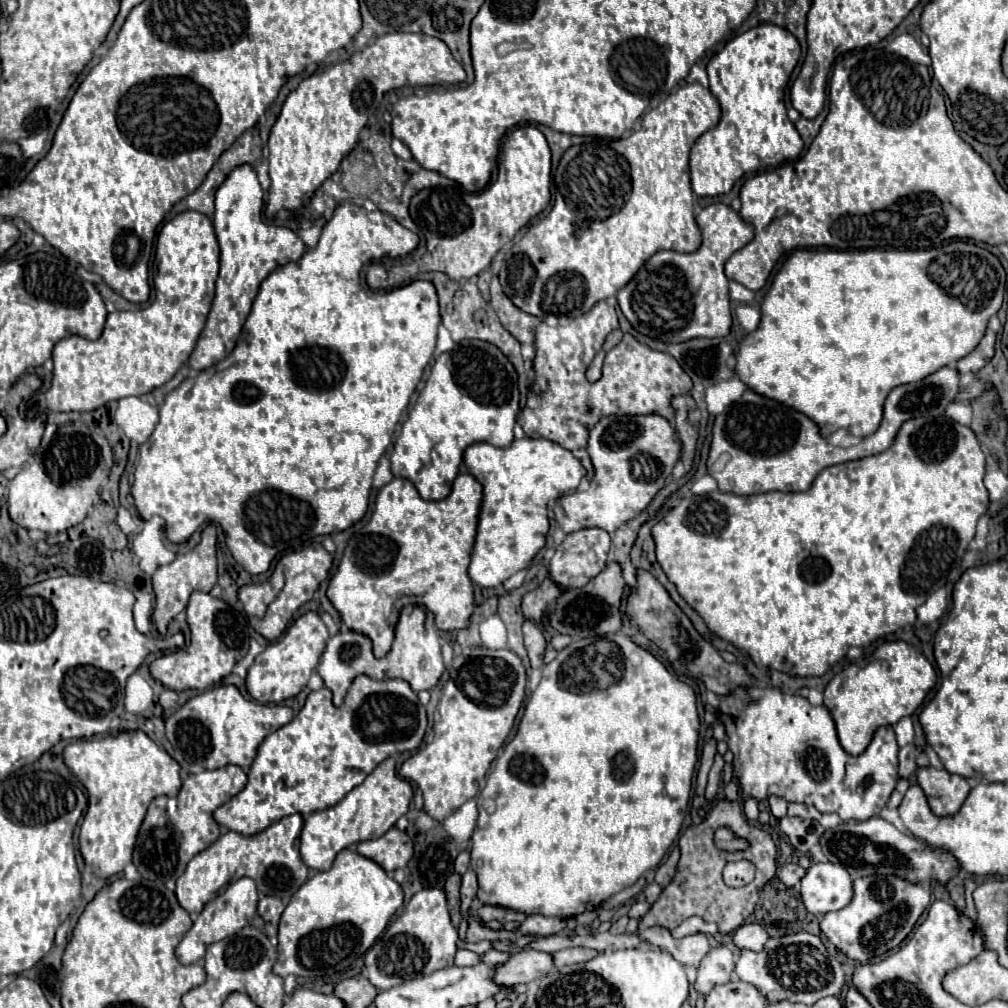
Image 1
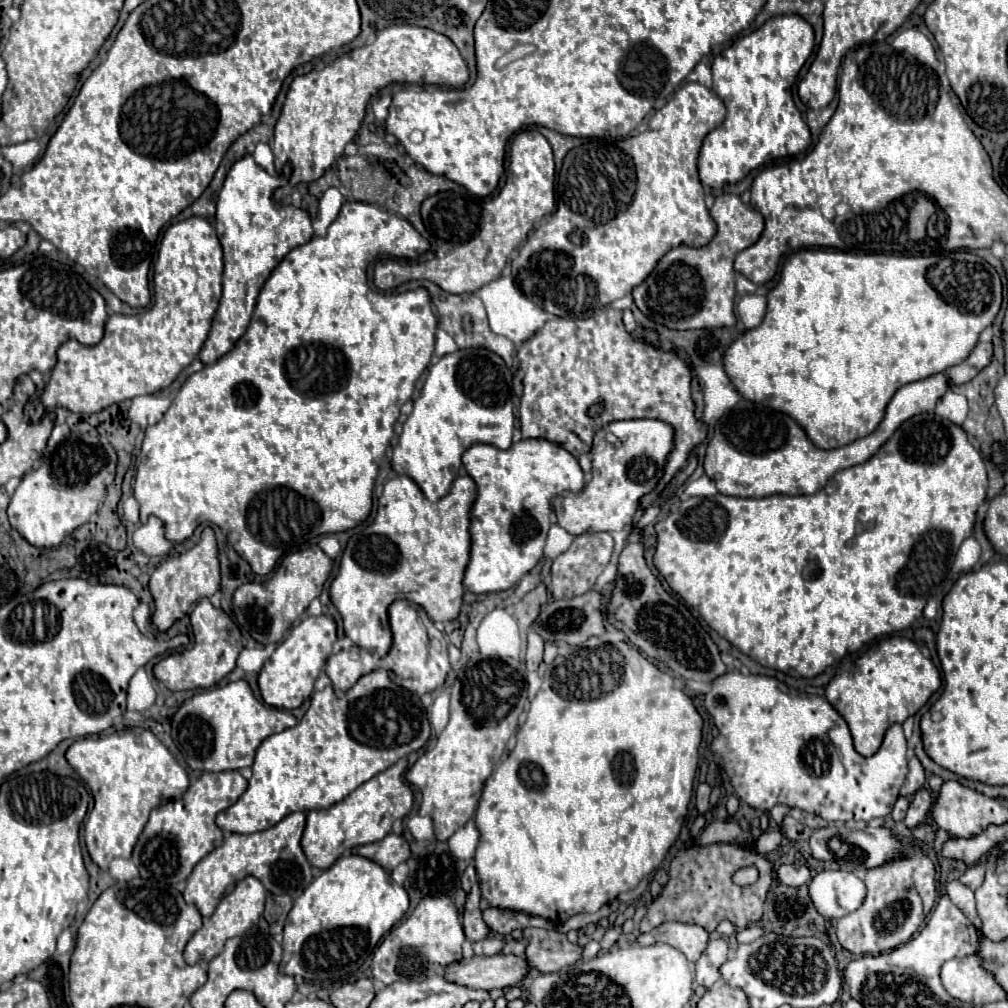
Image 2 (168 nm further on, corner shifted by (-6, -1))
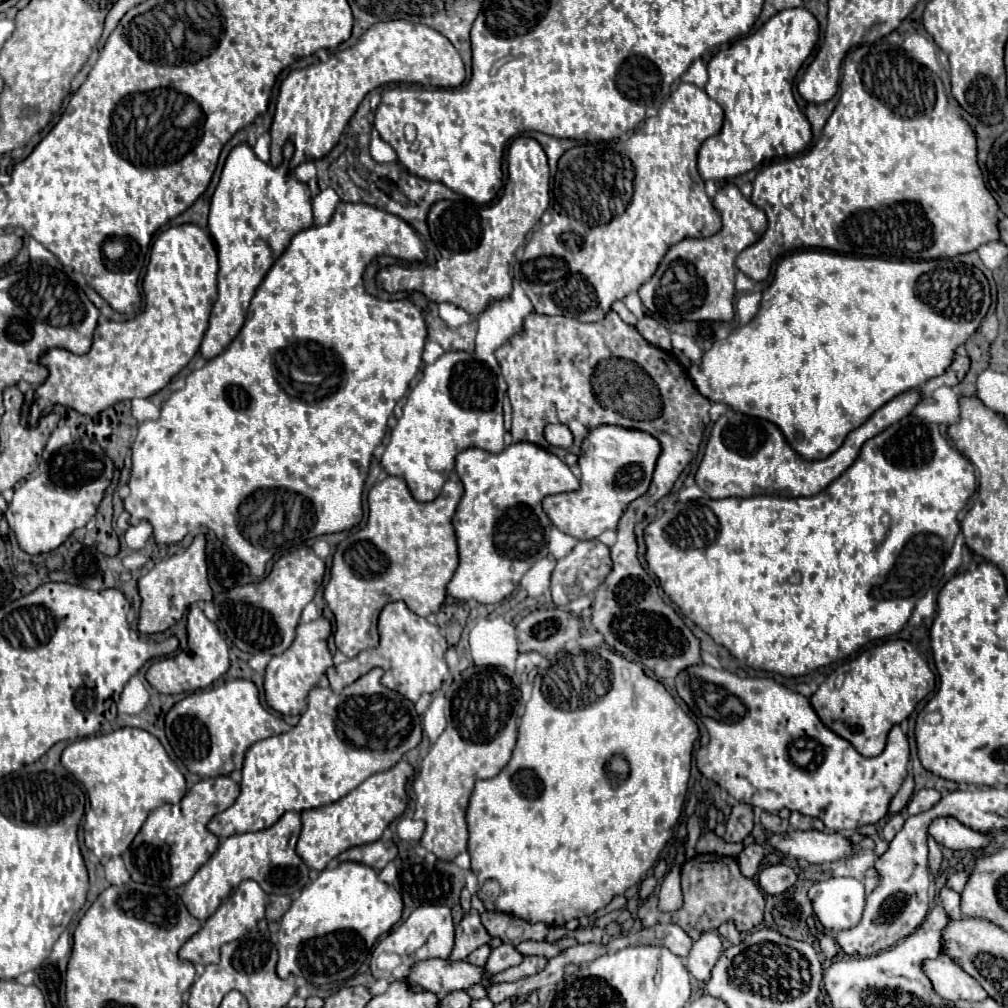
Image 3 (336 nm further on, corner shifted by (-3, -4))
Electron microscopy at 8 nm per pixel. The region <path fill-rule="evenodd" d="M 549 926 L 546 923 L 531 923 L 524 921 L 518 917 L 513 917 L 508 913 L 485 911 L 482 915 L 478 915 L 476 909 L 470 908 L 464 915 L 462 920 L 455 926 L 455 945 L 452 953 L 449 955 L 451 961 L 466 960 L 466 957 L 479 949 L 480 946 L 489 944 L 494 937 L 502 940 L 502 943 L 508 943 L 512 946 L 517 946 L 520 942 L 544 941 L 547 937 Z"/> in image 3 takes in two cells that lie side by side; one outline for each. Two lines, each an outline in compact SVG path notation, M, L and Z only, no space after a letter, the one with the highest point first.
M470 908L455 926L455 945L449 958L451 961L466 960L472 951L489 944L492 939L492 935L482 925L481 915L476 909Z
M485 911L481 915L481 922L492 937L517 946L520 942L544 941L547 937L549 926L546 923L531 923L508 913Z

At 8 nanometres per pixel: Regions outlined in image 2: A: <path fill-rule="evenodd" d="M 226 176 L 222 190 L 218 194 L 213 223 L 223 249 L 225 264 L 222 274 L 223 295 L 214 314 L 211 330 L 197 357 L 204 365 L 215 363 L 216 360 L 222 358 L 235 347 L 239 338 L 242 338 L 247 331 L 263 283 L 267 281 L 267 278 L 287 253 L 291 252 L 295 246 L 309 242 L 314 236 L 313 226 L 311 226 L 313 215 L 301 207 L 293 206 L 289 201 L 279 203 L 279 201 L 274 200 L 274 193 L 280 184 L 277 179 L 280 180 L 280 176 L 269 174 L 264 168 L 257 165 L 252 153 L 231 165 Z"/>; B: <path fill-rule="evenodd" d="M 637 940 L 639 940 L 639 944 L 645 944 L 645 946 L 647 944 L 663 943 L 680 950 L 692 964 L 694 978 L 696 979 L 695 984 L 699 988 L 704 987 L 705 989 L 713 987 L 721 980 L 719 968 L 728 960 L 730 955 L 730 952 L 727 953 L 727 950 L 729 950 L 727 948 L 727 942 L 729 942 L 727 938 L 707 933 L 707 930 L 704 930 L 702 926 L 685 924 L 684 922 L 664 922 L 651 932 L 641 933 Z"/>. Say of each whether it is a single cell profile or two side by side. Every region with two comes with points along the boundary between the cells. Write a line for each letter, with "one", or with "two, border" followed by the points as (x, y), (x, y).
A: one
B: two, border (711, 934), (706, 941), (705, 949), (692, 965)

